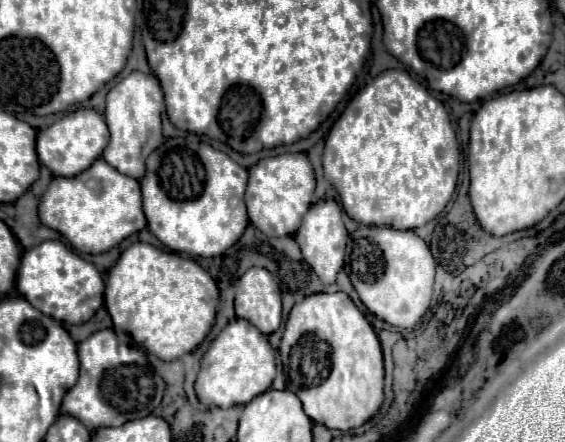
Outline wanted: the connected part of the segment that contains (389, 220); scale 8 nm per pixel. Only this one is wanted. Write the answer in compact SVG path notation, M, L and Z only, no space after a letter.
M389 69L363 87L331 127L323 151L325 179L337 189L343 209L363 225L417 229L435 219L451 199L459 173L459 151L451 119L437 101L407 71Z

